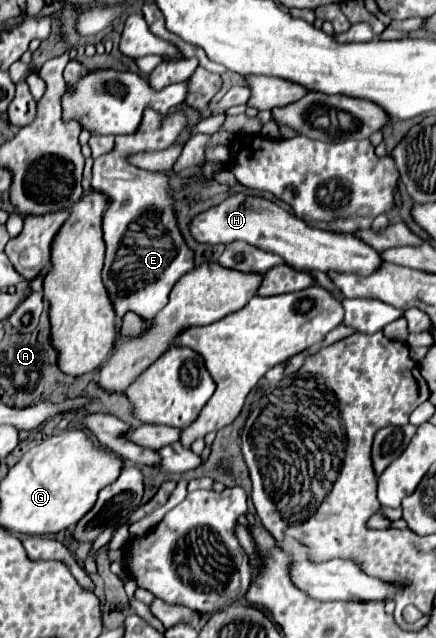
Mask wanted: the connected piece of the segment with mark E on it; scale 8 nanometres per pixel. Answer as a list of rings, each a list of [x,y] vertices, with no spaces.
[[[147,109],[135,135],[115,137],[115,149],[95,159],[93,187],[111,197],[111,205],[103,217],[103,239],[107,245],[103,283],[117,317],[135,311],[143,319],[153,319],[153,315],[167,305],[173,283],[177,283],[187,271],[195,269],[195,253],[187,247],[177,223],[175,193],[169,185],[169,175],[163,171],[145,171],[129,163],[129,157],[135,153],[163,151],[173,145],[187,129],[187,123],[189,119],[183,109],[167,115]]]

